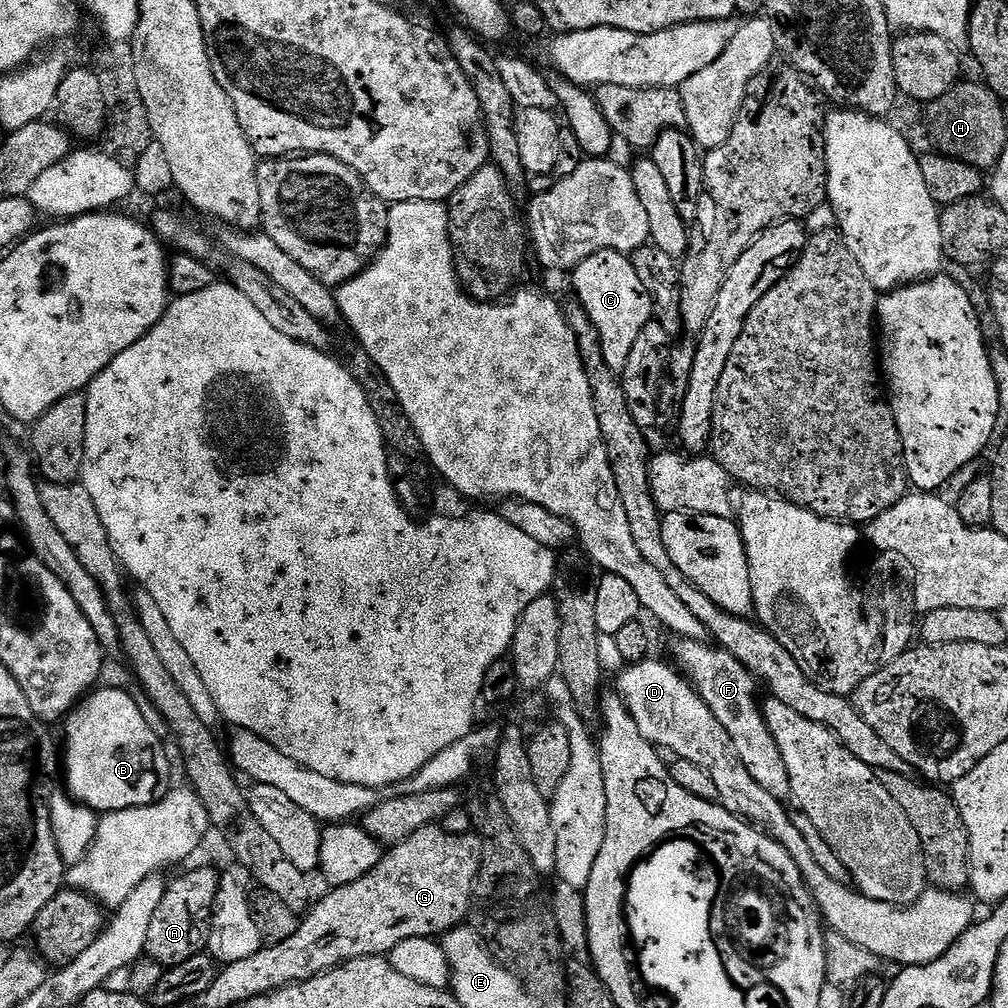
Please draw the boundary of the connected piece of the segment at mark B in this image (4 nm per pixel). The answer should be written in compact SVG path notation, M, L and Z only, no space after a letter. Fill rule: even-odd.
M97 687L68 713L62 740L62 776L68 779L67 795L97 814L145 808L167 796L172 784L172 768L168 765L165 741L146 722L138 708L136 696L120 688Z

